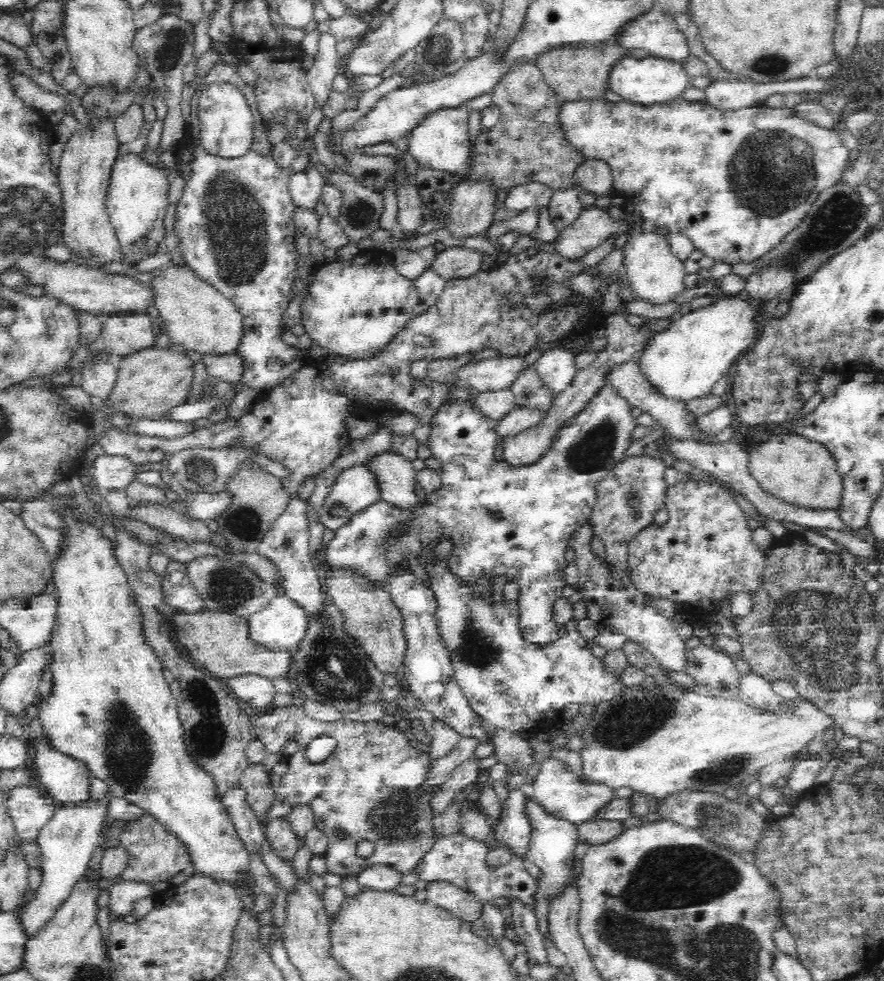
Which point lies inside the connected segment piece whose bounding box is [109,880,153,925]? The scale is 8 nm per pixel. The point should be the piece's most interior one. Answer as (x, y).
(124, 895)

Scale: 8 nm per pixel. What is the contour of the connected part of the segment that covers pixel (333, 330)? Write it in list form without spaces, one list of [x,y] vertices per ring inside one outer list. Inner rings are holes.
[[[337,258],[317,268],[308,282],[305,296],[299,302],[300,323],[304,326],[304,332],[310,336],[310,340],[318,342],[330,353],[345,360],[368,361],[388,350],[390,342],[414,318],[414,308],[420,303],[412,279],[400,274],[392,264],[382,264],[374,258],[372,262],[362,262],[358,266],[358,260],[354,264],[354,259],[352,262],[346,262],[346,259]]]

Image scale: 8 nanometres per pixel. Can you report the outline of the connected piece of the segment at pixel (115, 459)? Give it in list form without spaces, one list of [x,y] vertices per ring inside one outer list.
[[[106,454],[96,458],[92,466],[93,476],[103,492],[125,491],[138,479],[138,465],[127,456]]]

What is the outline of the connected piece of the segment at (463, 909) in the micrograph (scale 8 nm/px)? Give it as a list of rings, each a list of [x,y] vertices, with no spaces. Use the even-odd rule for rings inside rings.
[[[444,882],[429,884],[427,892],[426,901],[448,910],[456,919],[466,923],[476,922],[484,913],[484,905],[476,897],[450,884]]]

